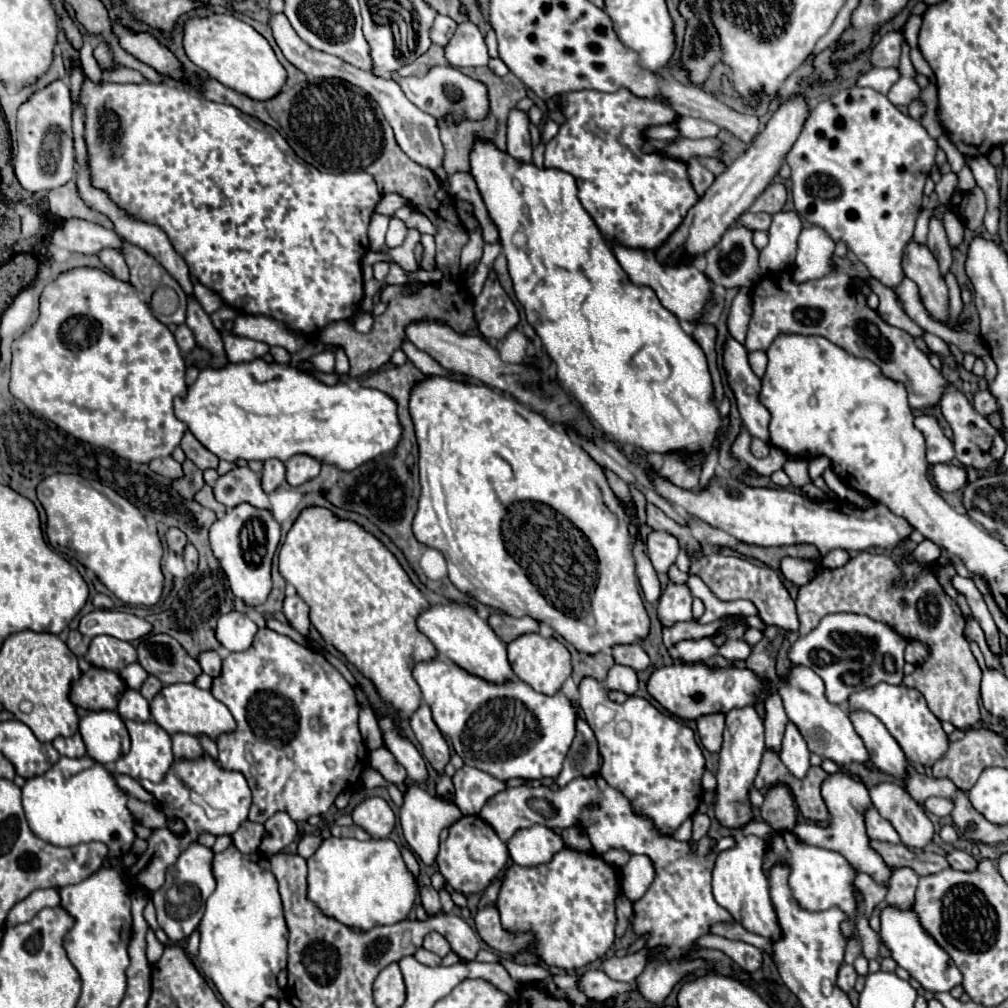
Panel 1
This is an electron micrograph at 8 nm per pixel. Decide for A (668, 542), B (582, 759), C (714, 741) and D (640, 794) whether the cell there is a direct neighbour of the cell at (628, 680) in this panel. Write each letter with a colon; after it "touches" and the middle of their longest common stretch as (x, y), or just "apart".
A: apart
B: apart
C: apart
D: touches (605, 686)

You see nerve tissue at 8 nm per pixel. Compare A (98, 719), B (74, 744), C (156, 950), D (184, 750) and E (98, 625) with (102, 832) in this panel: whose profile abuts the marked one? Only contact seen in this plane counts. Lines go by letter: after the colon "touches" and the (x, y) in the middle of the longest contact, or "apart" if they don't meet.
A: touches (98, 761)
B: touches (73, 757)
C: apart
D: apart
E: apart

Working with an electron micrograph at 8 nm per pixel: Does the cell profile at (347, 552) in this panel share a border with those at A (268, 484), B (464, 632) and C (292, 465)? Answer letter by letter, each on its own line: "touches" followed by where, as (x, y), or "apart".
A: apart
B: touches (424, 633)
C: apart

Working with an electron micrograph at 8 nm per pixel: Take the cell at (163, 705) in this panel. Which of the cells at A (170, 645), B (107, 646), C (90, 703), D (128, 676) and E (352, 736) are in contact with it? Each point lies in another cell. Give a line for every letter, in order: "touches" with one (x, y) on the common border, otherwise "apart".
A: touches (178, 682)
B: apart
C: apart
D: apart
E: touches (227, 709)

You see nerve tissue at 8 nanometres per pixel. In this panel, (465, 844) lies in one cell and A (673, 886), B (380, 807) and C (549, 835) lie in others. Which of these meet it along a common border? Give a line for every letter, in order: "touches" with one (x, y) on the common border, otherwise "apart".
A: touches (492, 828)
B: apart
C: touches (507, 849)

